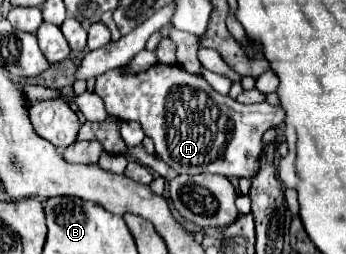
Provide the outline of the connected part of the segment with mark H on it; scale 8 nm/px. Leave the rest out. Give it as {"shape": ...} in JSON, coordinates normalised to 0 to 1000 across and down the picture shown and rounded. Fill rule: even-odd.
{"shape":[[[445,256],[428,280],[399,295],[353,287],[347,272],[312,280],[277,303],[272,366],[301,398],[312,453],[329,453],[353,476],[393,476],[410,492],[416,524],[445,555],[451,610],[514,681],[566,689],[566,681],[630,681],[659,705],[734,697],[751,665],[751,618],[763,602],[757,531],[769,508],[815,492],[821,429],[780,421],[775,406],[699,413],[665,382],[618,358],[578,295],[555,295],[514,256]]]}

